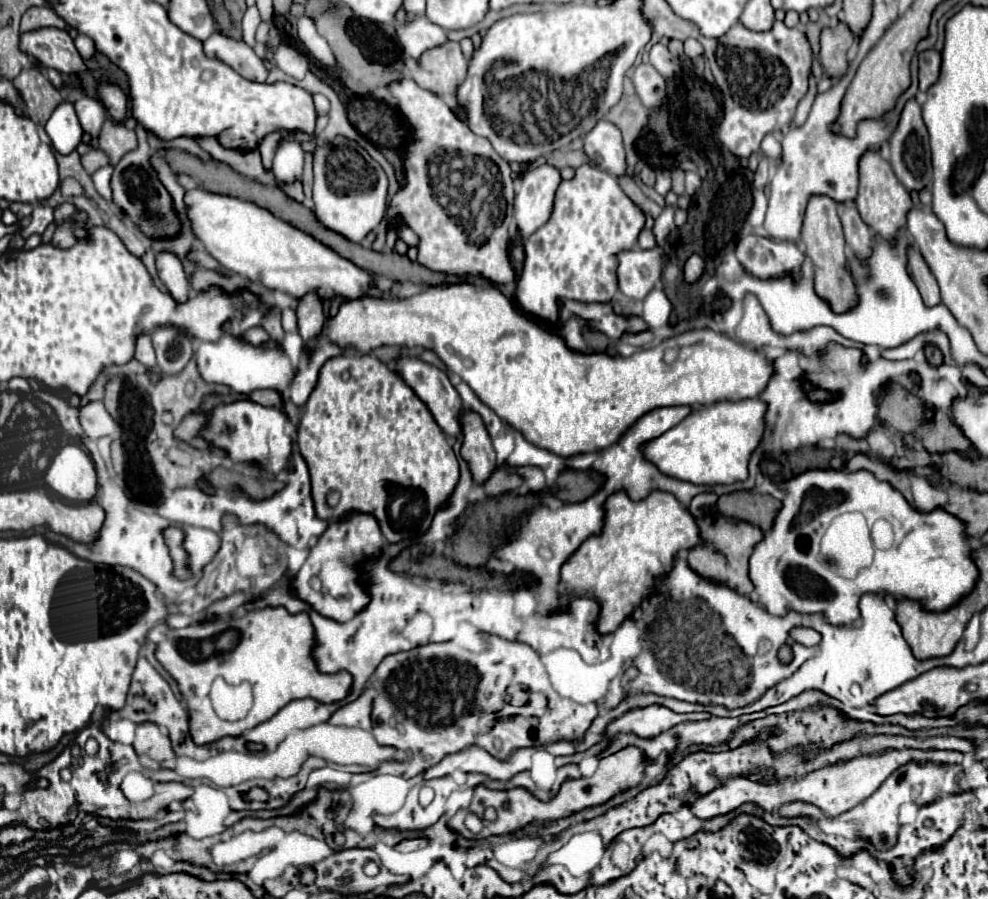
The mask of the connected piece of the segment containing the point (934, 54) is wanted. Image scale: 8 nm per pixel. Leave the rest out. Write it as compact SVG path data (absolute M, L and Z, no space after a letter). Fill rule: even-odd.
M925 50L919 54L919 90L921 92L927 92L927 88L937 82L939 66L941 66L941 54L937 50Z

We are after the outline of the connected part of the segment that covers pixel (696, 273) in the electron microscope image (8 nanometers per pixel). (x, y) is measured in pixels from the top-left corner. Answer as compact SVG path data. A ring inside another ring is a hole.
M693 254L687 262L685 262L685 268L683 268L683 280L687 284L695 284L701 276L703 276L703 270L705 270L705 264L701 260L701 256Z

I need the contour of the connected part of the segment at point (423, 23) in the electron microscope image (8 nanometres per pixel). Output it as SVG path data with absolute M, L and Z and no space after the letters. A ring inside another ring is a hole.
M399 6L395 14L395 36L399 38L399 44L403 46L403 54L411 58L419 58L425 50L439 46L447 40L441 26L435 26L425 14L407 18L407 10Z

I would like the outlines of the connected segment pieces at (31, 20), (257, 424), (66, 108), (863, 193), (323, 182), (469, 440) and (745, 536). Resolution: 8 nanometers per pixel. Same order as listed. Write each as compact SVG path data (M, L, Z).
M39 6L39 8L29 8L23 14L21 20L21 32L31 32L31 30L39 30L39 28L65 28L67 24L63 22L63 18L59 18L55 14L55 10L51 6Z
M237 400L211 410L211 426L201 430L201 436L213 442L217 448L227 450L229 458L237 464L259 462L267 472L279 472L289 466L291 460L291 438L285 432L287 416L279 408L265 408L249 400Z
M63 102L55 108L45 130L51 138L53 148L61 154L69 154L71 150L75 150L77 144L81 142L81 134L83 134L83 128L79 124L77 112L71 102Z
M867 150L859 160L859 194L855 198L857 210L863 222L881 238L893 242L899 228L905 226L905 216L911 210L911 198L907 188L897 180L893 168L887 160L879 156L877 150Z
M337 136L333 142L315 148L313 170L313 202L319 222L351 242L361 242L377 228L387 210L387 176L383 168L355 140Z
M463 410L459 416L459 424L463 430L461 458L467 462L473 480L477 484L483 484L493 472L493 468L497 466L491 438L483 426L483 420L473 410Z
M711 512L705 514L703 518L697 518L697 526L699 526L701 542L695 544L687 554L687 562L691 570L703 574L703 578L707 578L709 582L725 584L731 590L747 596L753 590L753 584L747 576L747 560L751 556L753 546L763 538L763 532L749 522L739 522L733 518L729 520L719 512Z

